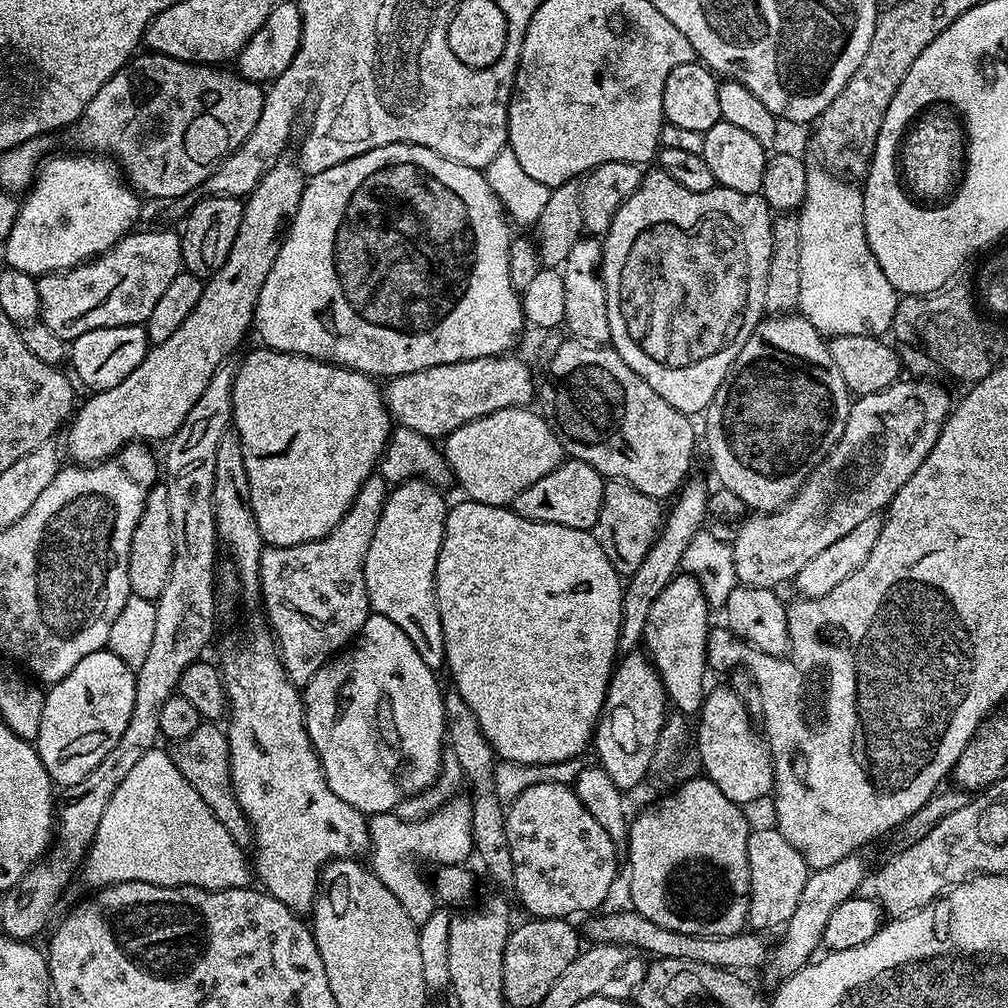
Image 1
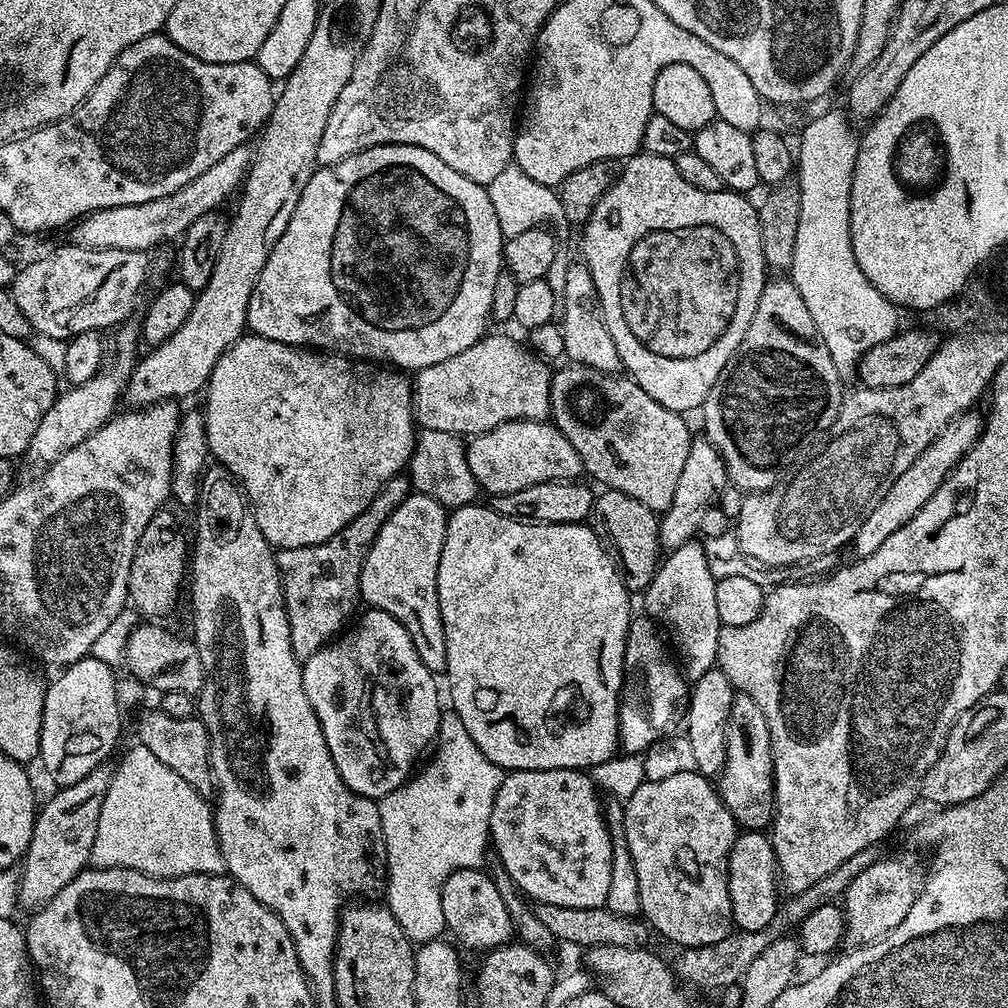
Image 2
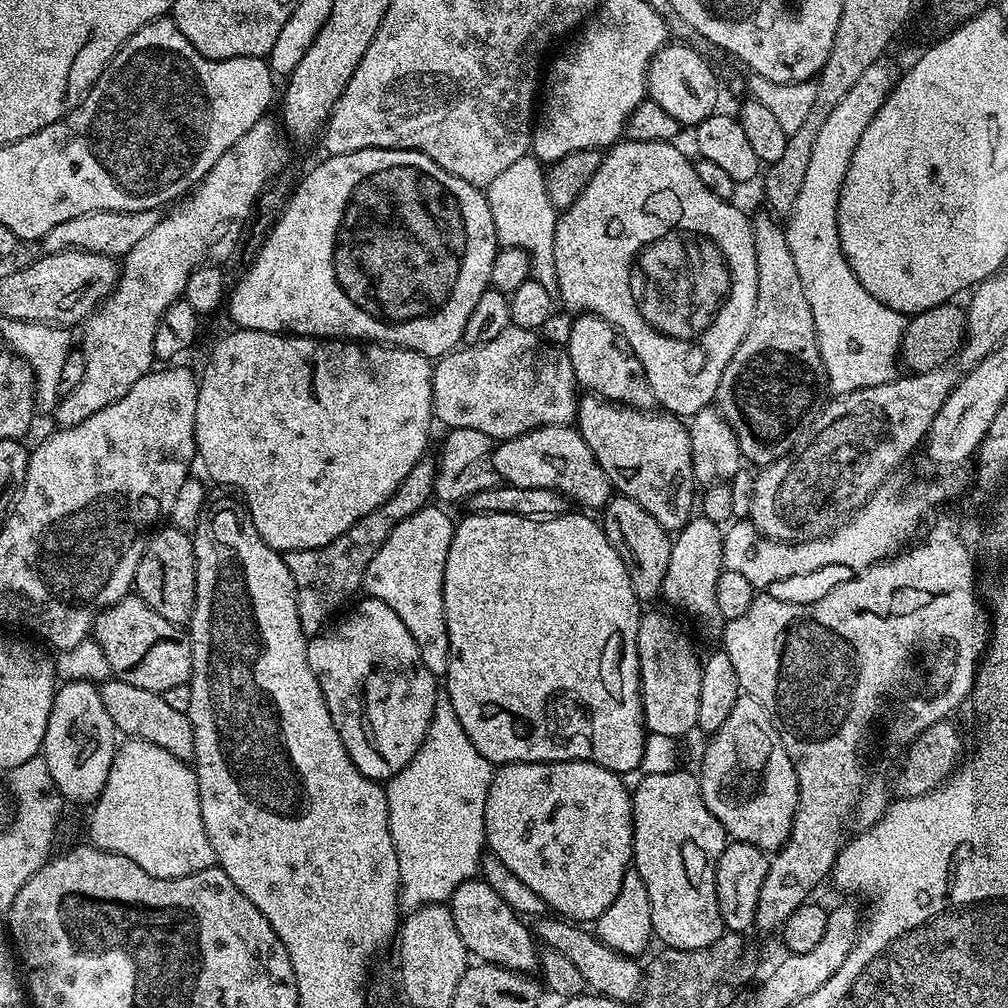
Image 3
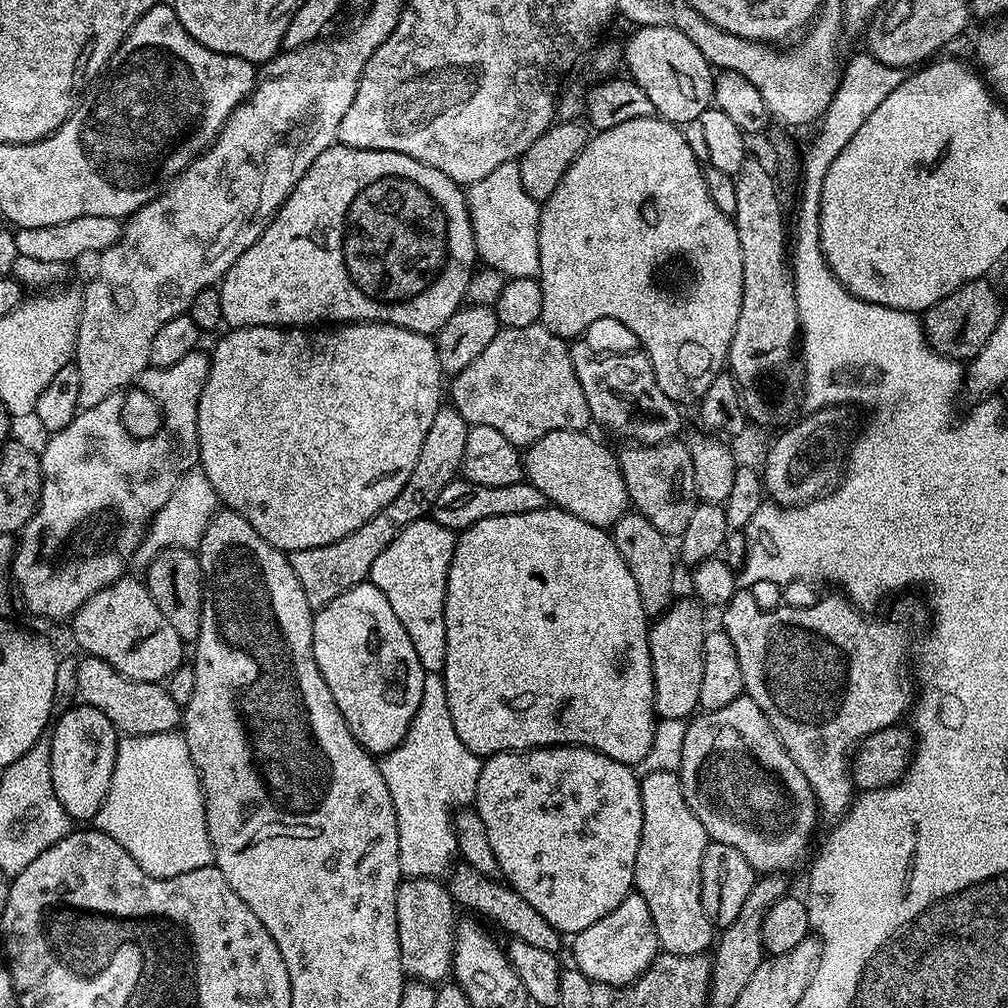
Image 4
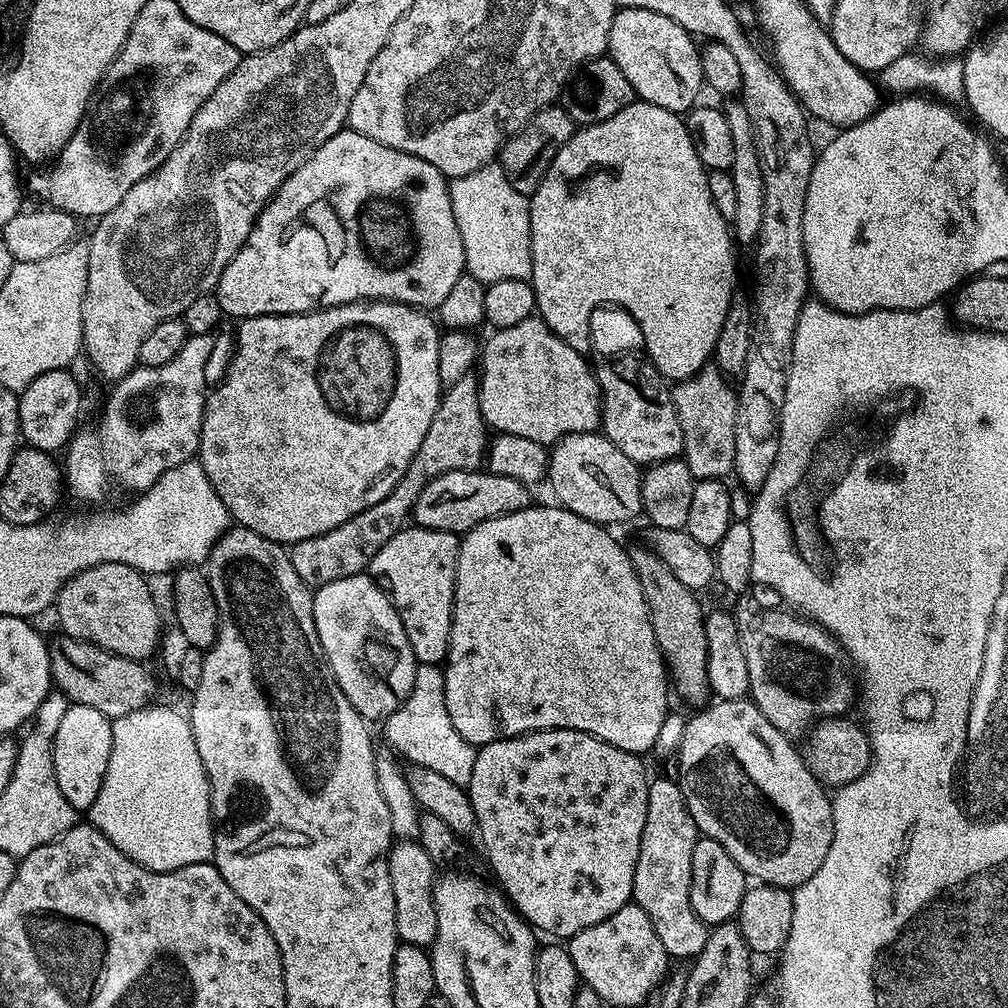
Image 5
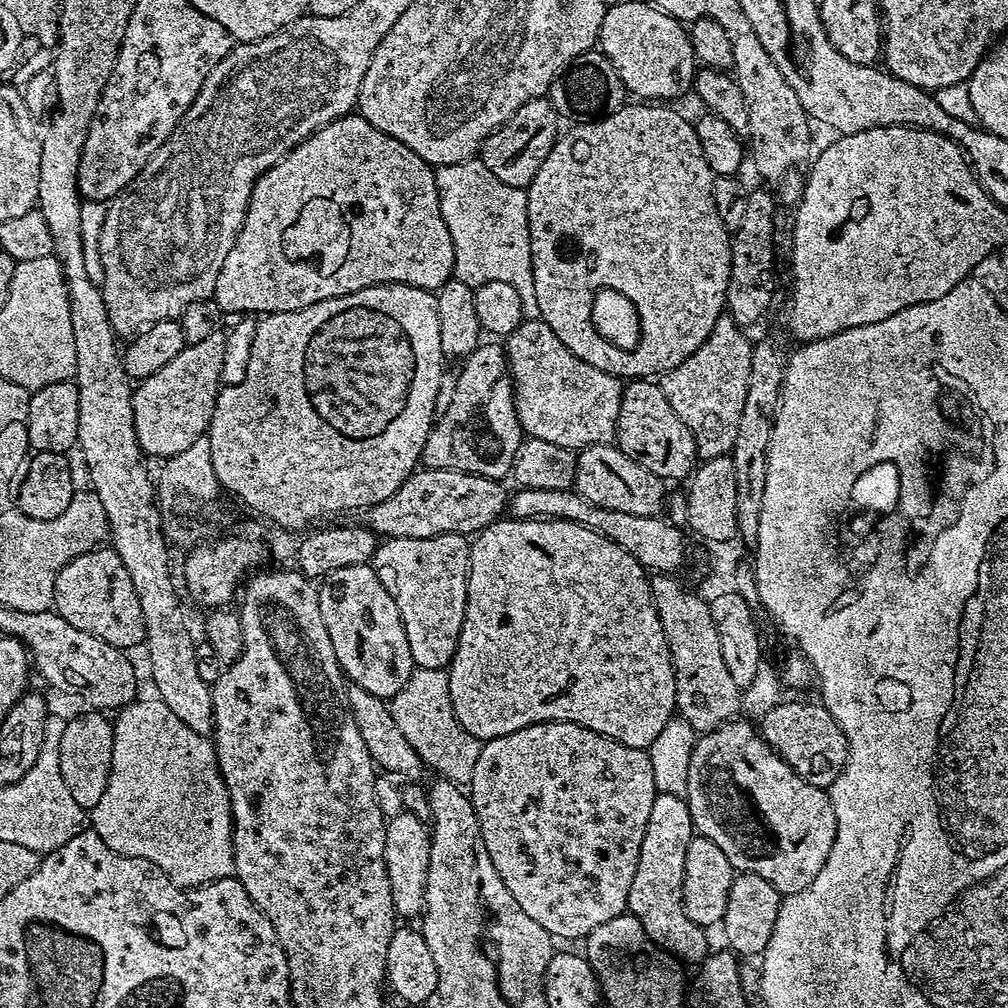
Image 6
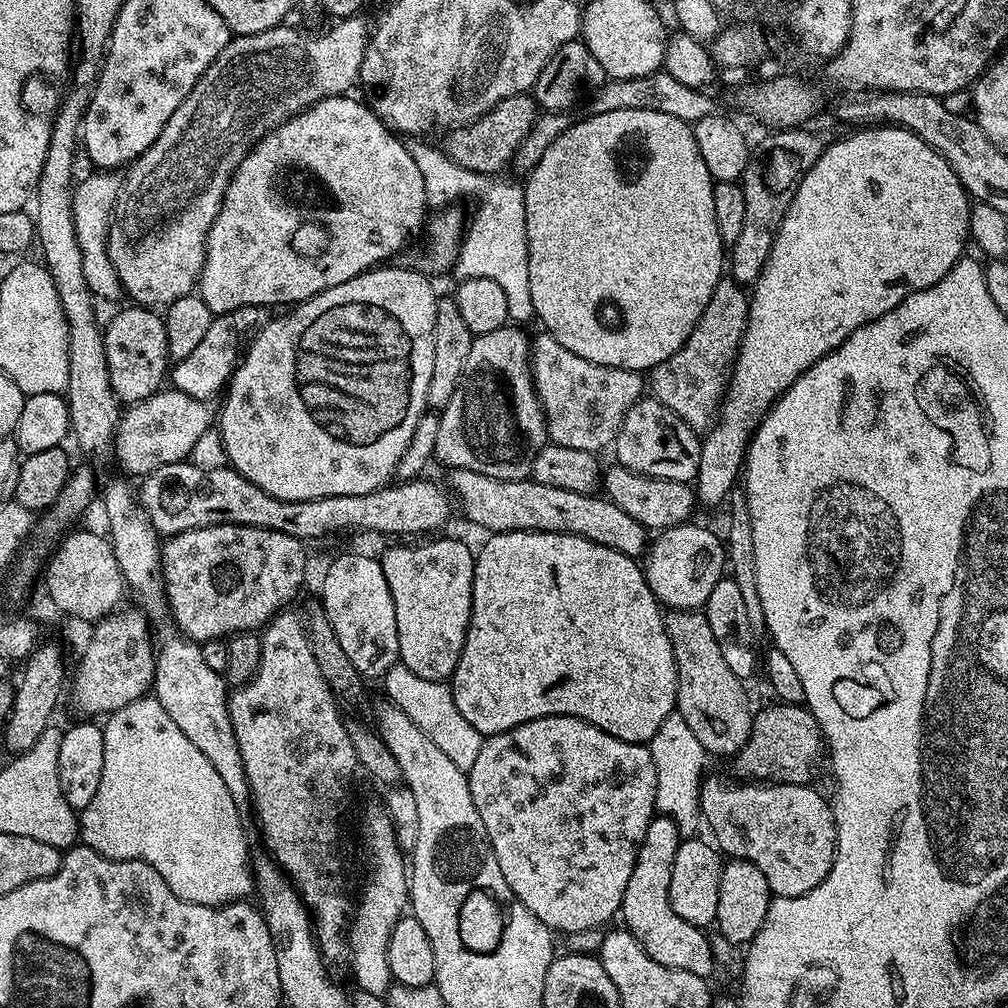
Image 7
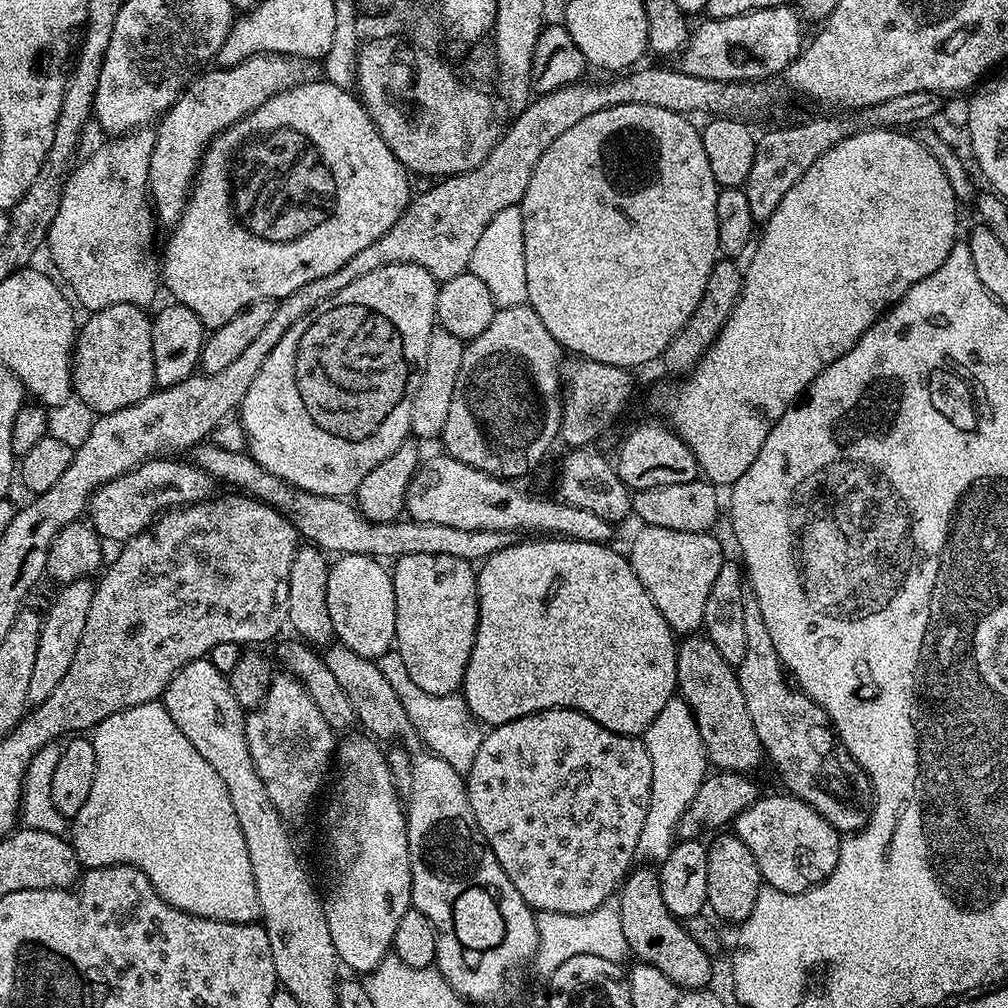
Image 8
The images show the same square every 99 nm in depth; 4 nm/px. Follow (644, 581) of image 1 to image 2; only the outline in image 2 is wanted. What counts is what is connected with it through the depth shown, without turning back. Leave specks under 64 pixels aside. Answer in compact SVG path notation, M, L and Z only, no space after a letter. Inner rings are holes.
M706 438L699 439L695 439L687 449L673 504L660 516L660 546L664 550L689 543L699 533L702 518L706 518L706 510L717 507L719 500L716 499L723 494L724 487L730 484L724 459L718 454L717 448Z

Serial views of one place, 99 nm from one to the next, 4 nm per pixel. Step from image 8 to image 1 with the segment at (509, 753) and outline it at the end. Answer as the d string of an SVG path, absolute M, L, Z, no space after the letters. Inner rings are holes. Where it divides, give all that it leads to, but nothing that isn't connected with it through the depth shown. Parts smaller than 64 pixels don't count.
M545 780L522 790L518 798L507 805L506 838L510 842L510 858L514 858L514 889L520 895L527 915L532 918L572 918L575 912L592 914L601 907L616 880L616 843L606 830L582 806L571 785Z

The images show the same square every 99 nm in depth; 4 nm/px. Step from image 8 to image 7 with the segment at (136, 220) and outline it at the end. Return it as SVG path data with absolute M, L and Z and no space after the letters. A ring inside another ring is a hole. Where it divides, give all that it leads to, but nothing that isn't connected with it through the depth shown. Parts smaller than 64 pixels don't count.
M96 170L93 176L75 185L72 194L72 213L78 246L82 250L82 274L93 297L112 300L121 295L120 279L108 257L108 225L112 223L112 207L120 193L121 177L112 170Z

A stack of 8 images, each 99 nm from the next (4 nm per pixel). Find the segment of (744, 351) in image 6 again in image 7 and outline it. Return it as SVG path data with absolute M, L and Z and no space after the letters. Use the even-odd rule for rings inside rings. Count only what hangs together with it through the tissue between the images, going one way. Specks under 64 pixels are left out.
M722 278L702 310L702 318L690 330L690 338L666 362L650 369L650 392L661 400L686 426L698 434L707 433L716 423L728 387L728 377L736 363L736 354L748 328L749 293L733 278ZM652 376L652 380L651 380Z

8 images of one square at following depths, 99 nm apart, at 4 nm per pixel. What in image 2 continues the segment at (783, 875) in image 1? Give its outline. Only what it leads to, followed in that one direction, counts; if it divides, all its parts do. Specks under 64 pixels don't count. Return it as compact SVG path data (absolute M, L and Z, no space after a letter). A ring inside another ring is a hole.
M760 830L739 833L728 855L728 889L732 922L742 932L763 932L770 926L778 907L778 869L771 839Z

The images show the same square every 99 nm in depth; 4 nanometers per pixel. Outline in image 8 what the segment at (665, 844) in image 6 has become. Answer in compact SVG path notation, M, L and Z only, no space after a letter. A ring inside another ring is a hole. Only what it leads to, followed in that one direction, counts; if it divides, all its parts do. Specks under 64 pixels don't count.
M637 867L618 889L622 934L626 934L629 953L636 956L639 963L662 970L662 974L666 974L666 978L670 978L670 982L682 990L707 989L712 980L713 957L698 946L678 917L666 910L659 875L653 869L652 872L648 869L651 867L640 867L644 868Z

